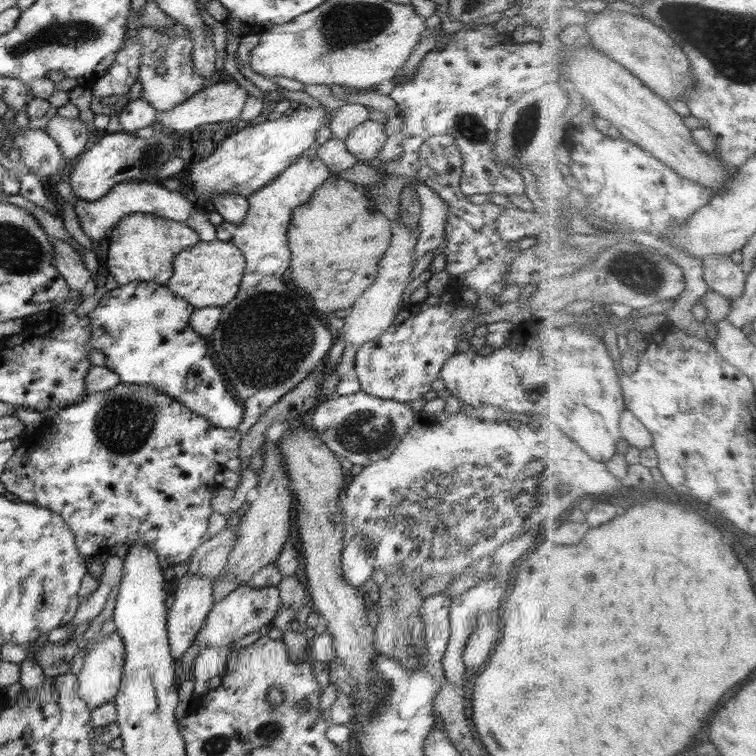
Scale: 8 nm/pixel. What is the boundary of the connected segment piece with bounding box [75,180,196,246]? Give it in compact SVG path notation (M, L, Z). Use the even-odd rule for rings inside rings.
M127 180L113 186L100 200L92 203L76 202L75 214L80 220L80 227L83 232L92 240L95 246L108 237L114 226L118 226L122 218L130 216L130 214L152 214L158 218L166 218L171 221L185 223L192 216L192 212L196 213L195 203L189 200L180 191L168 190L161 182L140 182L136 180Z

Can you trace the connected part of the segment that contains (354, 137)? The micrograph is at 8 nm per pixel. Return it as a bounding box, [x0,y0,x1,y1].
[343,119,387,162]

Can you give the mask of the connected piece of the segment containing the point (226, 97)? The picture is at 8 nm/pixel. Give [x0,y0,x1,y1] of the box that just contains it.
[155,80,248,134]

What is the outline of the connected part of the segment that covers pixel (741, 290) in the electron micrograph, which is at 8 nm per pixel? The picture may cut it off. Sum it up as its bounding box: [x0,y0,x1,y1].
[705,255,747,301]

